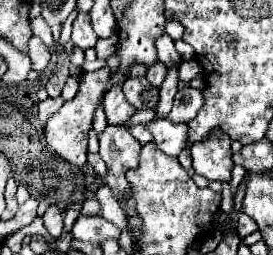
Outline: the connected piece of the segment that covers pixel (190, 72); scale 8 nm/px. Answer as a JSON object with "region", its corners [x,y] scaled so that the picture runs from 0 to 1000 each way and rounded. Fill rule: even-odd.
{"region":[[[722,235],[663,243],[663,259],[656,259],[656,322],[663,329],[692,329],[707,306],[722,306],[736,290],[744,290],[744,275],[736,275],[736,259],[729,259]]]}

